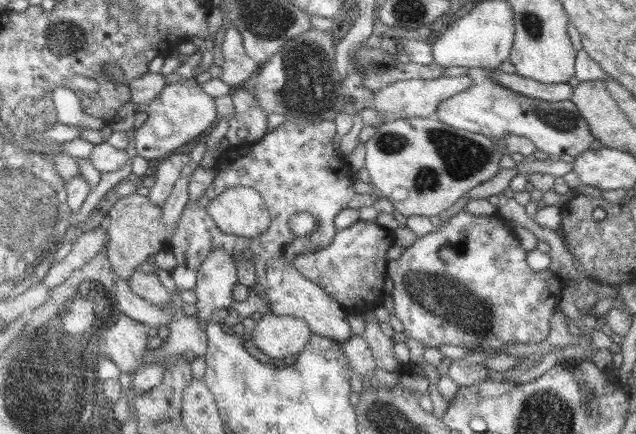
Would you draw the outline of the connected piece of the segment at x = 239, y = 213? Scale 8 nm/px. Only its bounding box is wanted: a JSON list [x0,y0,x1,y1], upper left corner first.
[207,187,269,238]

